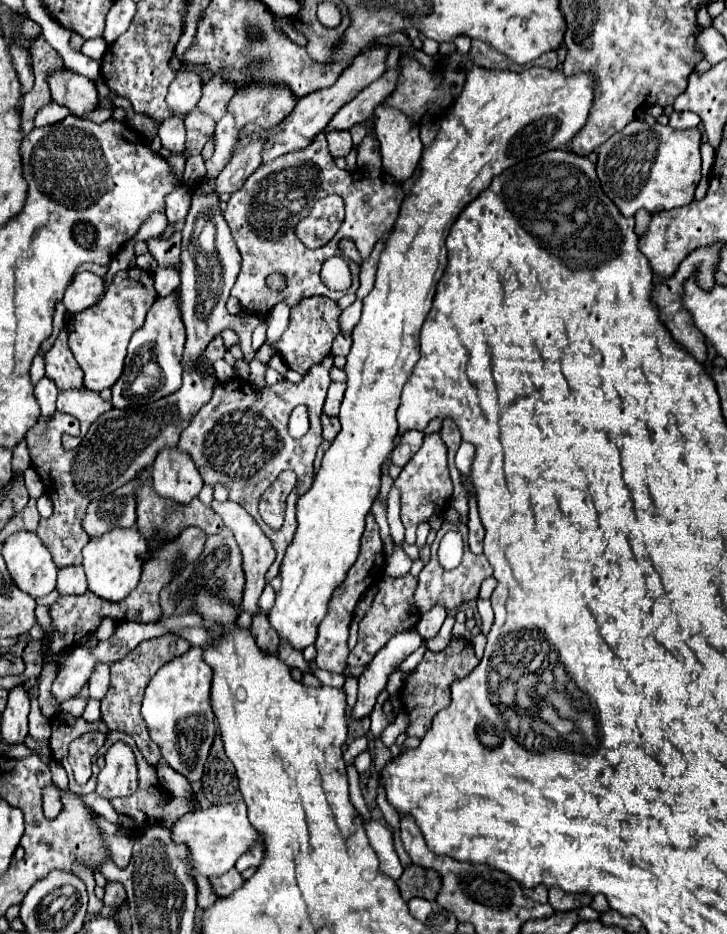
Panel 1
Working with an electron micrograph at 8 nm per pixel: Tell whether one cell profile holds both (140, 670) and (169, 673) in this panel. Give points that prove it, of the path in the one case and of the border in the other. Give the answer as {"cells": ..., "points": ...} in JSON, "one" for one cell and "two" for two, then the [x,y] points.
{"cells":"two","points":[[147,726],[141,715],[141,705],[148,682],[164,664],[175,660],[178,656],[183,656],[191,647]]}

